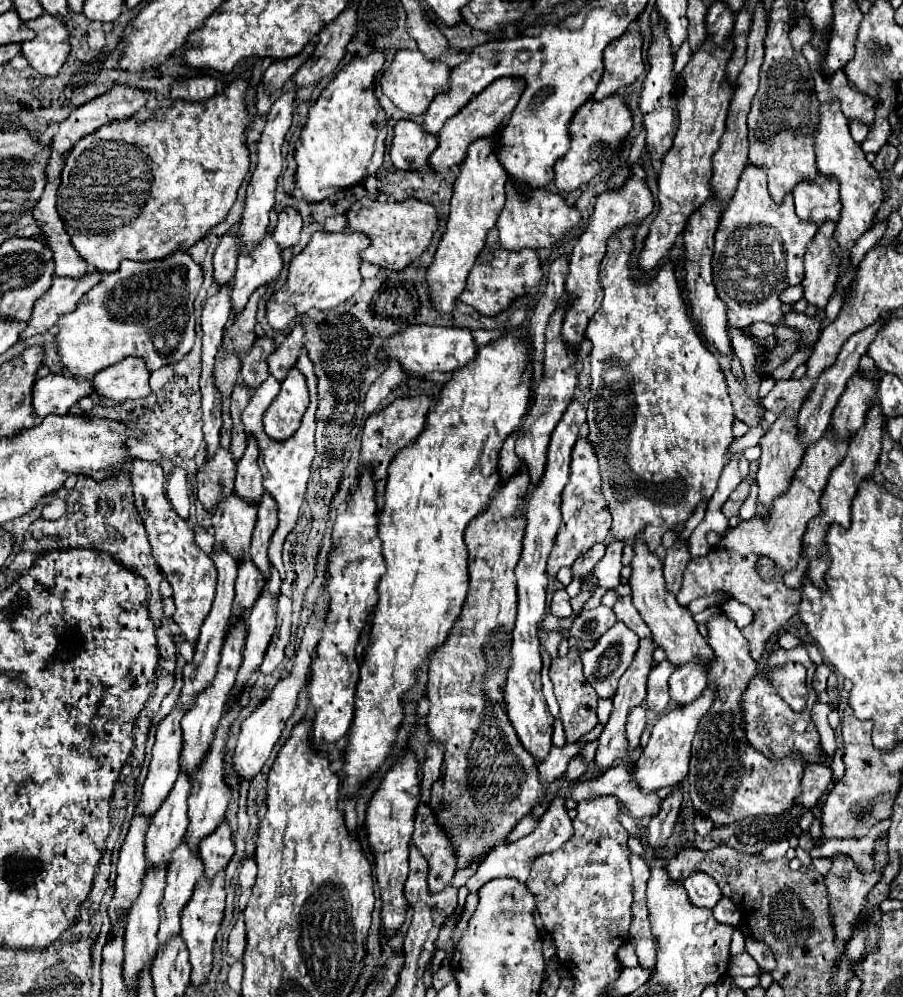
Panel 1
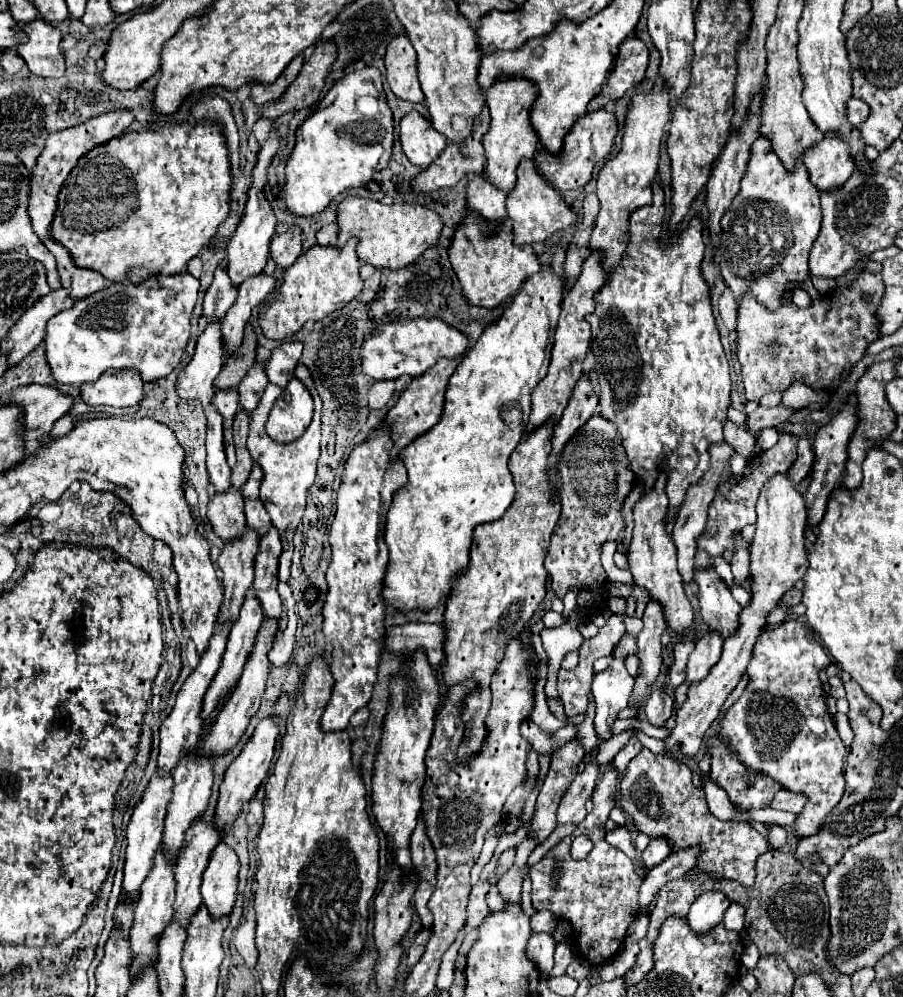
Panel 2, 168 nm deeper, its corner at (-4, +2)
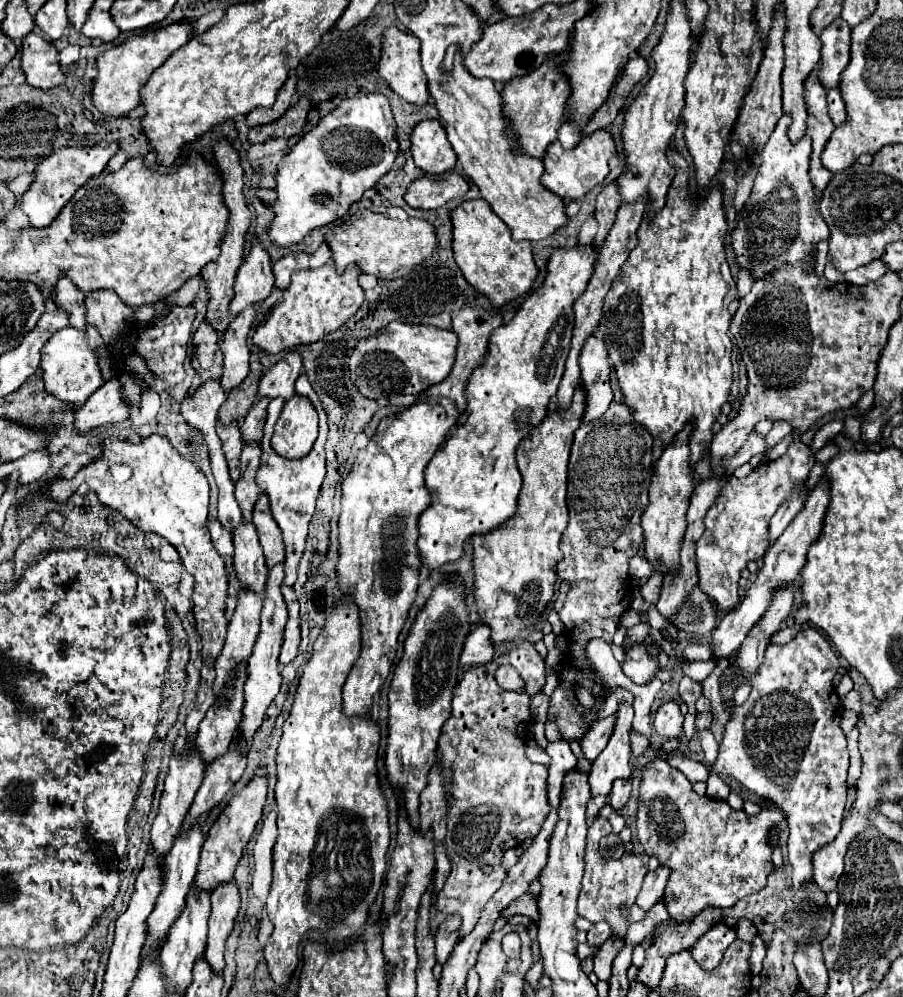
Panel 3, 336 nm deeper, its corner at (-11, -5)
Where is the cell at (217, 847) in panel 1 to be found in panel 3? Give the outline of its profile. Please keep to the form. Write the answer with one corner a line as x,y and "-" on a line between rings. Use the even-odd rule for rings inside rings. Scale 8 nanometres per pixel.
228,882
226,886
216,888
210,900
212,900
212,914
208,918
208,946
204,952
204,960
210,964
214,974
222,974
224,970
222,952
240,908
240,894
236,884

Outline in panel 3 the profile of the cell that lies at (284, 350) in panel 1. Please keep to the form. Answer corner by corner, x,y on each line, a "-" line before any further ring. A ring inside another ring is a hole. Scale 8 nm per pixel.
288,352
282,360
278,360
260,380
258,394
260,398
284,398
290,400
294,396
294,382
302,372
302,356
298,352

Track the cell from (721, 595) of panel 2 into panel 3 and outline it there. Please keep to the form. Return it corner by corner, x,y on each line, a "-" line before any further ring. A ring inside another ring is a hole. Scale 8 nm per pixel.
800,440
792,442
784,456
774,462
756,466
746,478
730,478
712,508
708,510
704,524
706,532
696,542
696,562
698,562
698,586
712,596
718,610
732,610
738,600
738,580
740,572
750,560
762,558
766,552
764,534
772,514
776,514
780,502
788,500
798,484
804,484
814,466
814,456
808,446

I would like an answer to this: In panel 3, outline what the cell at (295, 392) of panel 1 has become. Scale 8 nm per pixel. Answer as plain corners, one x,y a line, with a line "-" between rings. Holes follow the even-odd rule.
294,396
286,402
272,434
272,448
278,456
298,460
306,456
318,436
318,414
308,398

